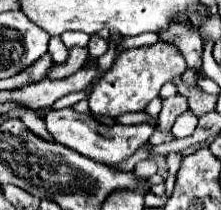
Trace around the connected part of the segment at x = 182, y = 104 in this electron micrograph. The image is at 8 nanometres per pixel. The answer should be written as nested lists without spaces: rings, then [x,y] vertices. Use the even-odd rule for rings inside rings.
[[[180,93],[164,99],[164,107],[162,107],[160,115],[158,115],[158,129],[160,131],[170,131],[176,117],[180,113],[184,113],[186,109],[188,109],[188,99],[184,95],[180,95]]]

